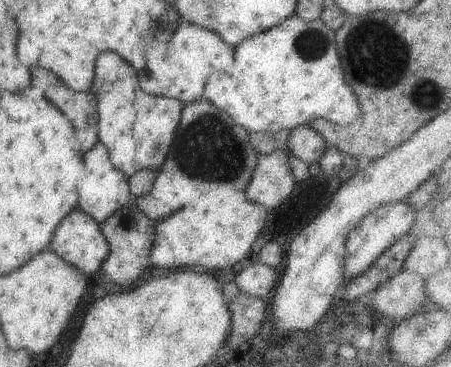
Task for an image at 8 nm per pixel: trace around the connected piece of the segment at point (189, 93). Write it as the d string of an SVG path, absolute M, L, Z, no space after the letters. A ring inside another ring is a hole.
M181 19L179 27L175 29L175 33L167 43L159 41L149 43L149 77L147 77L147 65L145 69L137 71L137 77L145 93L177 98L187 105L201 99L203 87L213 73L211 59L217 57L233 57L233 47L221 41L217 33L201 29L197 25L189 25L189 21Z

